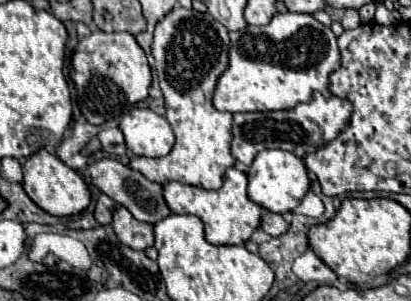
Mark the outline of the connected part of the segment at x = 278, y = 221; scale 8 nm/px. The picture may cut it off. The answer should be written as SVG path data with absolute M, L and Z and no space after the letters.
M264 211L264 213L262 213L260 227L262 227L270 237L278 237L278 235L282 235L282 233L288 231L288 221L286 221L282 215Z

